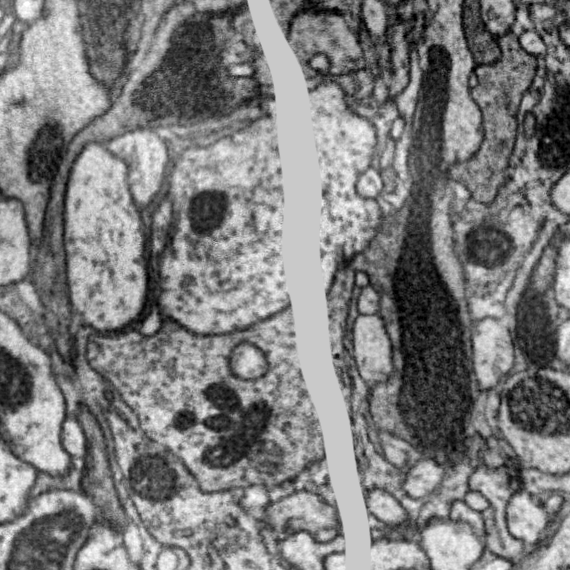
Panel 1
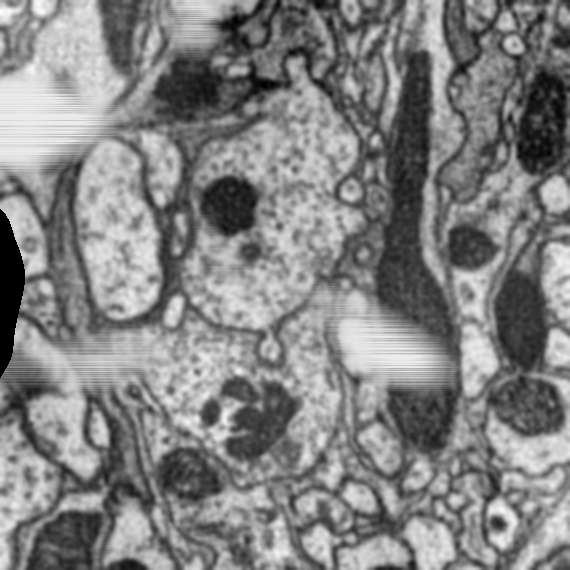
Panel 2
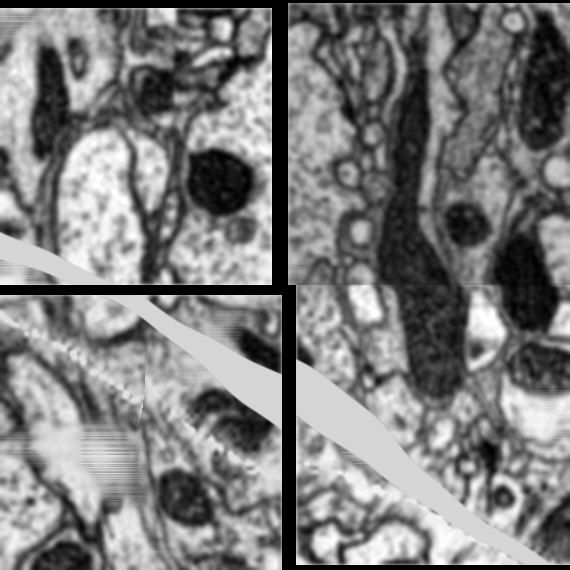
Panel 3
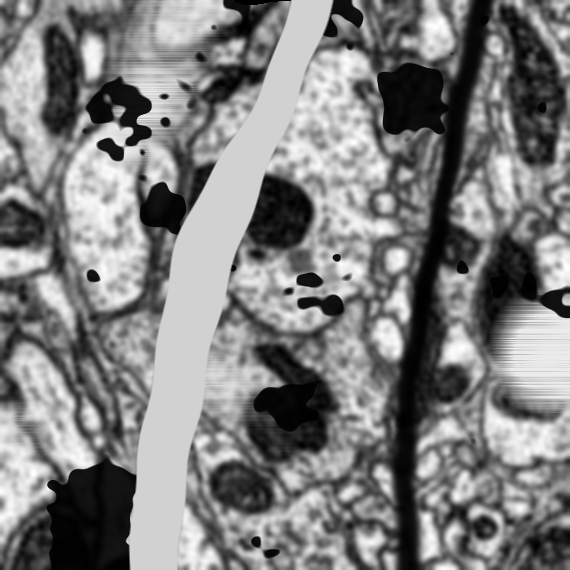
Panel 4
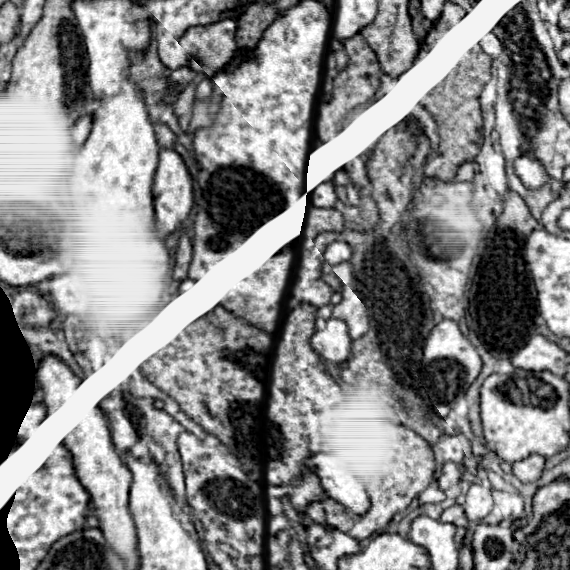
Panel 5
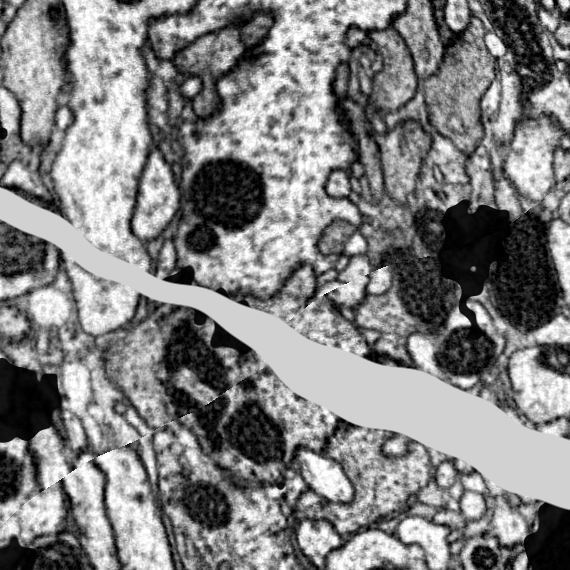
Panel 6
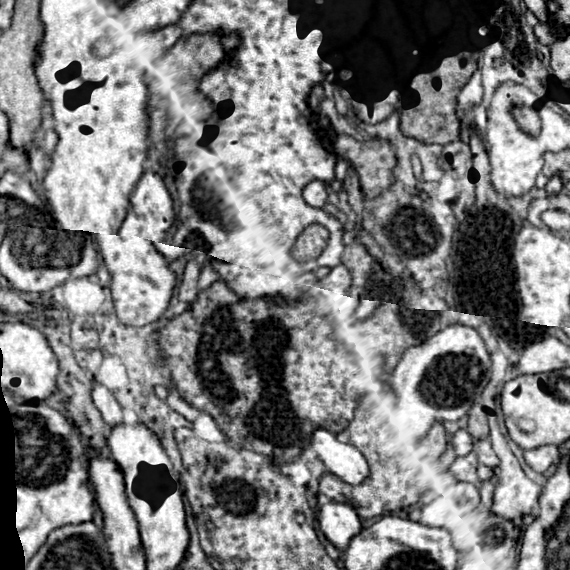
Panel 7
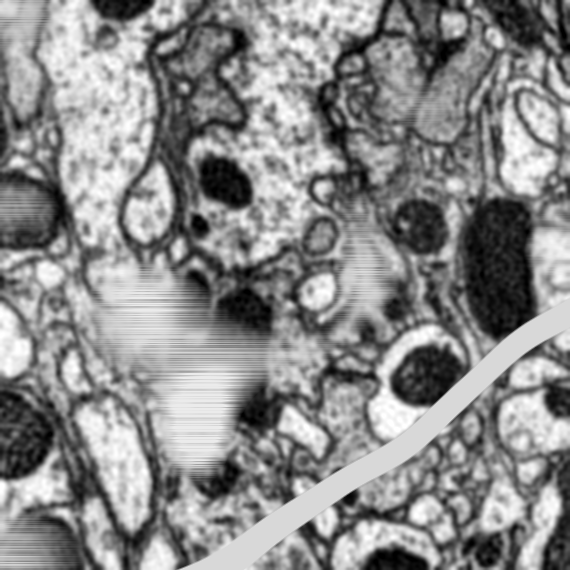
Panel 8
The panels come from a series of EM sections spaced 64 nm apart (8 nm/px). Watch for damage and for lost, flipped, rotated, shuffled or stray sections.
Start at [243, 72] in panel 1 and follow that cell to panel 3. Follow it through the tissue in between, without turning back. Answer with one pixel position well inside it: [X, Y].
[217, 53]

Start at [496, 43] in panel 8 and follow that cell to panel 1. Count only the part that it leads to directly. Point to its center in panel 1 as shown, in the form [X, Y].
[531, 42]

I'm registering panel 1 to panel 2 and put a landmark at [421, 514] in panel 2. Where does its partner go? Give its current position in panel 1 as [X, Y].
[436, 511]

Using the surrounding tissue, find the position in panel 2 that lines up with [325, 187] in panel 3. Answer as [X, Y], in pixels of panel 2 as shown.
[324, 207]

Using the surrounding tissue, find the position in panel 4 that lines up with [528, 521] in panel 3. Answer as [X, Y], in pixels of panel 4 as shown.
[514, 549]

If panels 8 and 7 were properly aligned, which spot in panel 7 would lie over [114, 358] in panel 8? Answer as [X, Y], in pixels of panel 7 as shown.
[141, 376]

